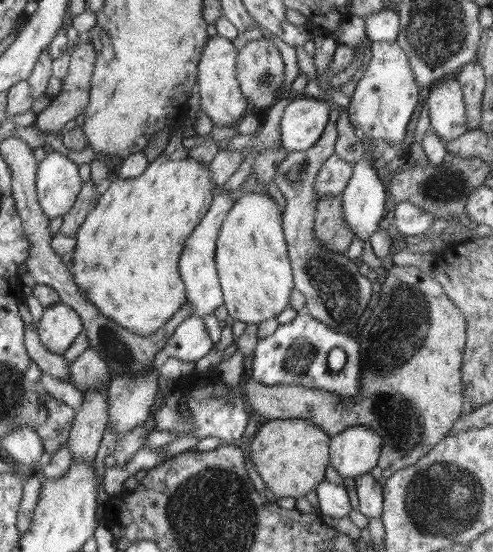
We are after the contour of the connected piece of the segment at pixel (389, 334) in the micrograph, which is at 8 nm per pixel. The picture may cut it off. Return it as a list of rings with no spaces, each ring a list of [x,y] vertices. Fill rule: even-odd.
[[[395,265],[388,271],[381,284],[380,302],[368,318],[358,336],[360,345],[361,380],[359,393],[353,402],[343,402],[339,394],[308,388],[302,385],[265,385],[253,378],[234,387],[248,409],[268,419],[300,418],[315,424],[332,437],[346,428],[356,425],[370,427],[382,440],[377,465],[382,469],[397,471],[416,464],[428,454],[440,440],[447,436],[449,428],[462,416],[464,388],[461,382],[461,366],[466,342],[466,320],[463,313],[446,296],[441,284],[415,266]]]

